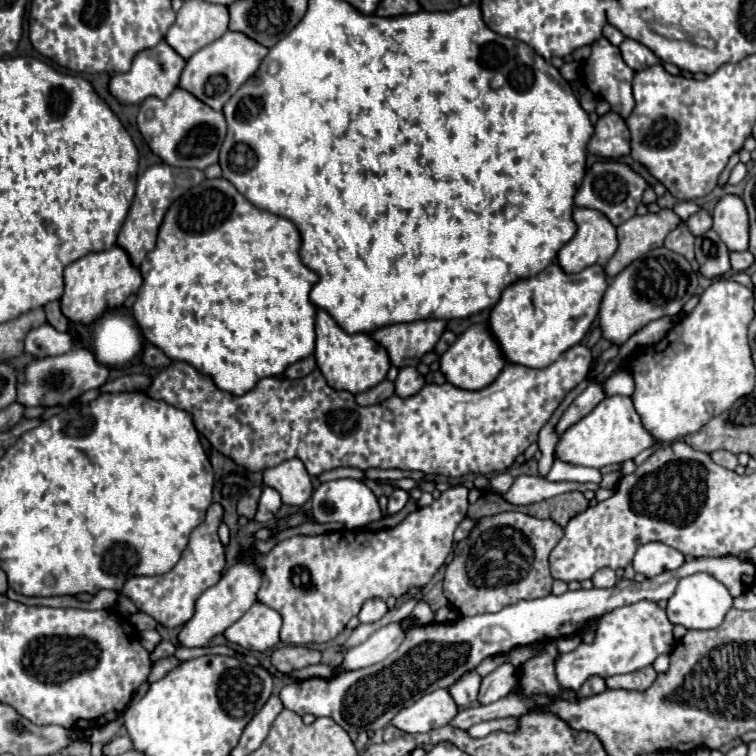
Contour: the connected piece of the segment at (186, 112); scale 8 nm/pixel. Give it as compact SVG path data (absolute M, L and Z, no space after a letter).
M175 88L165 100L149 96L141 102L137 126L143 138L147 140L149 148L169 166L177 168L199 168L205 170L207 166L215 164L219 158L219 148L225 140L227 124L223 112L213 110L211 106L203 104L191 92L183 88Z

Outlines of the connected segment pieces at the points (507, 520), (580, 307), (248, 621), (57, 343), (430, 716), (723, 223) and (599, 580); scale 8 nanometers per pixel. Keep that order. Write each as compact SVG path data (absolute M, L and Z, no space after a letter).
M501 512L481 518L469 538L457 544L453 560L447 564L443 594L463 614L499 612L519 600L533 600L551 594L549 554L561 540L563 528L553 520L539 520L523 512Z
M553 262L543 272L517 280L505 288L489 316L491 332L501 344L505 358L529 368L553 364L565 350L583 342L597 318L607 286L607 274L599 264L593 264L579 274L567 274Z
M255 602L233 626L225 630L225 638L245 650L263 652L279 644L279 630L281 616L273 608Z
M51 324L33 328L25 338L25 352L31 356L59 356L73 348L73 336L59 332Z
M437 690L429 696L423 696L417 704L403 708L393 724L403 732L429 732L435 728L447 726L459 712L449 690Z
M723 196L713 210L713 230L725 242L729 252L745 252L749 248L749 218L739 196Z
M601 568L593 574L593 586L595 588L609 588L609 586L615 586L617 584L617 576L611 568Z

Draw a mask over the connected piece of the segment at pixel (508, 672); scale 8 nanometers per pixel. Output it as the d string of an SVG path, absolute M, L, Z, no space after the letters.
M501 664L497 670L493 670L489 676L483 678L481 692L479 692L479 702L481 704L491 704L497 702L499 698L507 696L519 686L519 674L513 664Z

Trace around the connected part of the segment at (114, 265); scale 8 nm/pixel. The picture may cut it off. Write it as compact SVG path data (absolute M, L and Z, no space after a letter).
M113 246L101 252L89 252L87 256L71 262L65 268L65 294L61 298L61 310L69 322L89 324L109 308L119 308L129 294L135 294L143 284L139 268L135 268L121 246Z

